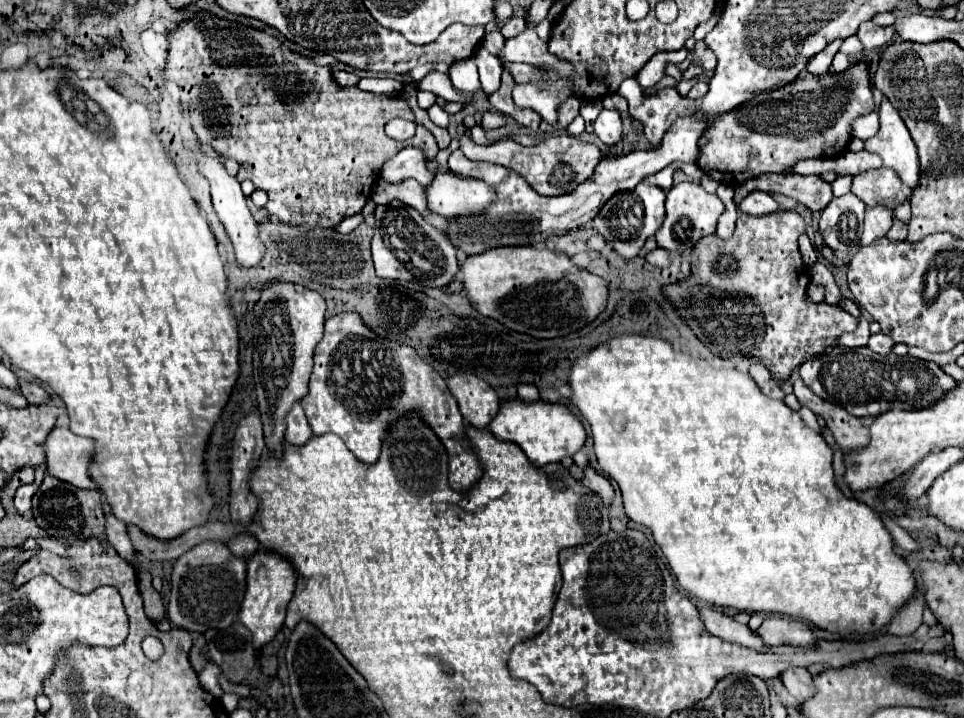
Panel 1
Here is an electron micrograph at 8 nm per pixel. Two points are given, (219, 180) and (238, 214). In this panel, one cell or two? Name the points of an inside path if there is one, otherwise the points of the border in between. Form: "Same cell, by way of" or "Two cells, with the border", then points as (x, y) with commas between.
Same cell, by way of (227, 197)

